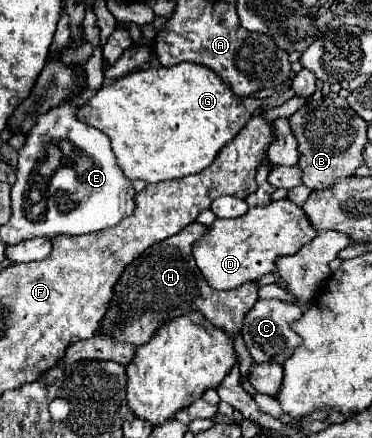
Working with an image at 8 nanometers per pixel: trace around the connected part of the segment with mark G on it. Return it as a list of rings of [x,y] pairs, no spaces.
[[[183,62],[169,68],[149,68],[131,72],[113,84],[107,84],[99,88],[91,100],[77,110],[77,118],[97,130],[101,130],[109,140],[113,154],[117,158],[117,166],[123,170],[125,178],[129,180],[143,180],[147,184],[157,184],[165,180],[177,180],[189,174],[197,174],[211,166],[219,150],[235,138],[235,134],[249,122],[249,118],[257,110],[269,110],[275,106],[281,106],[289,98],[293,98],[295,92],[291,88],[281,90],[265,100],[255,98],[239,98],[215,78],[213,70],[207,70],[205,66]]]

